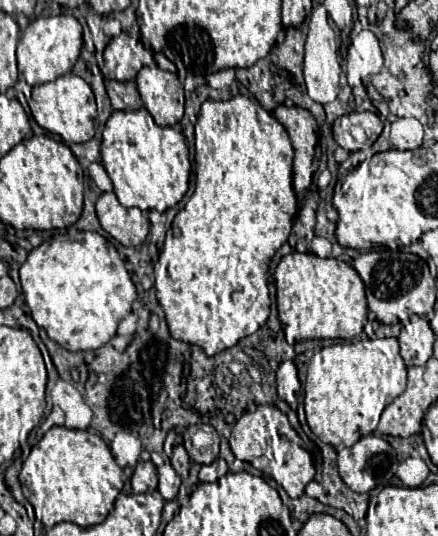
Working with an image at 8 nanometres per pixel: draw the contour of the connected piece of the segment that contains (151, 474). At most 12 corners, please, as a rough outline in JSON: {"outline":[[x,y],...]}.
{"outline":[[139,460],[131,476],[135,494],[157,488],[157,468]]}

